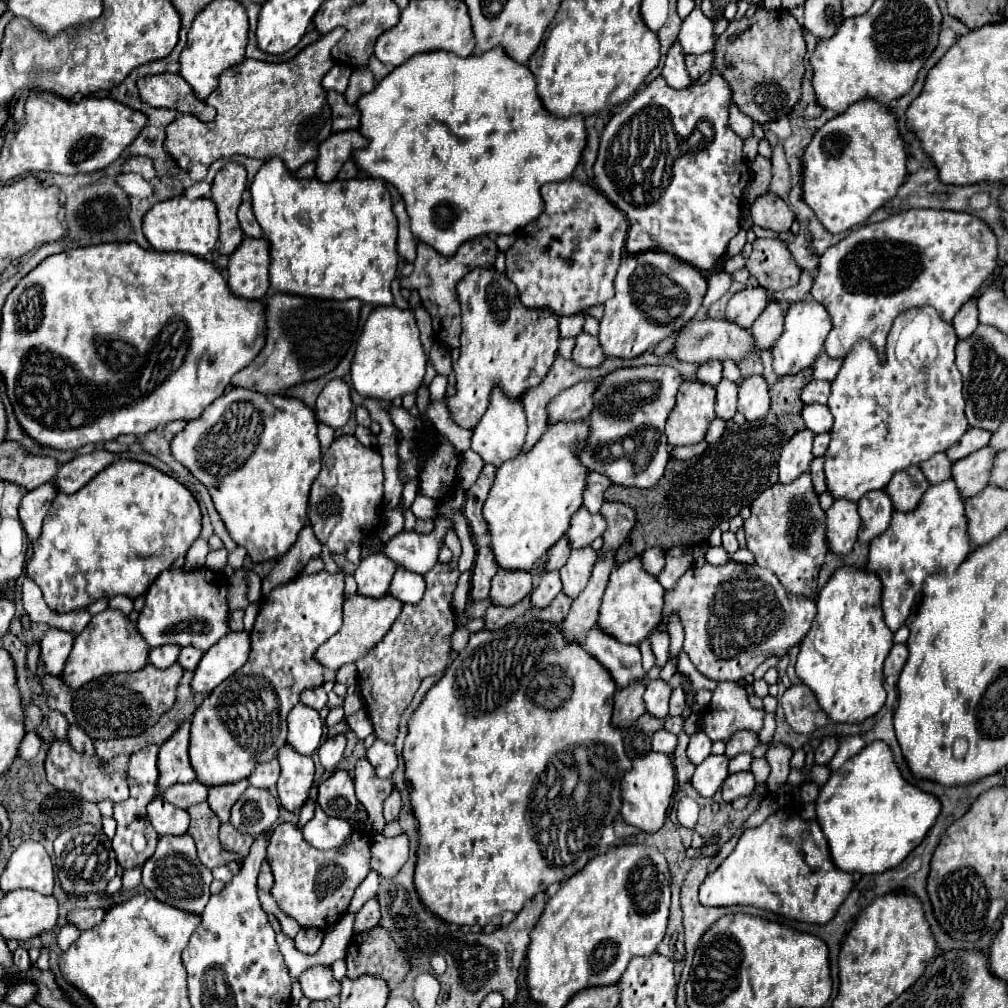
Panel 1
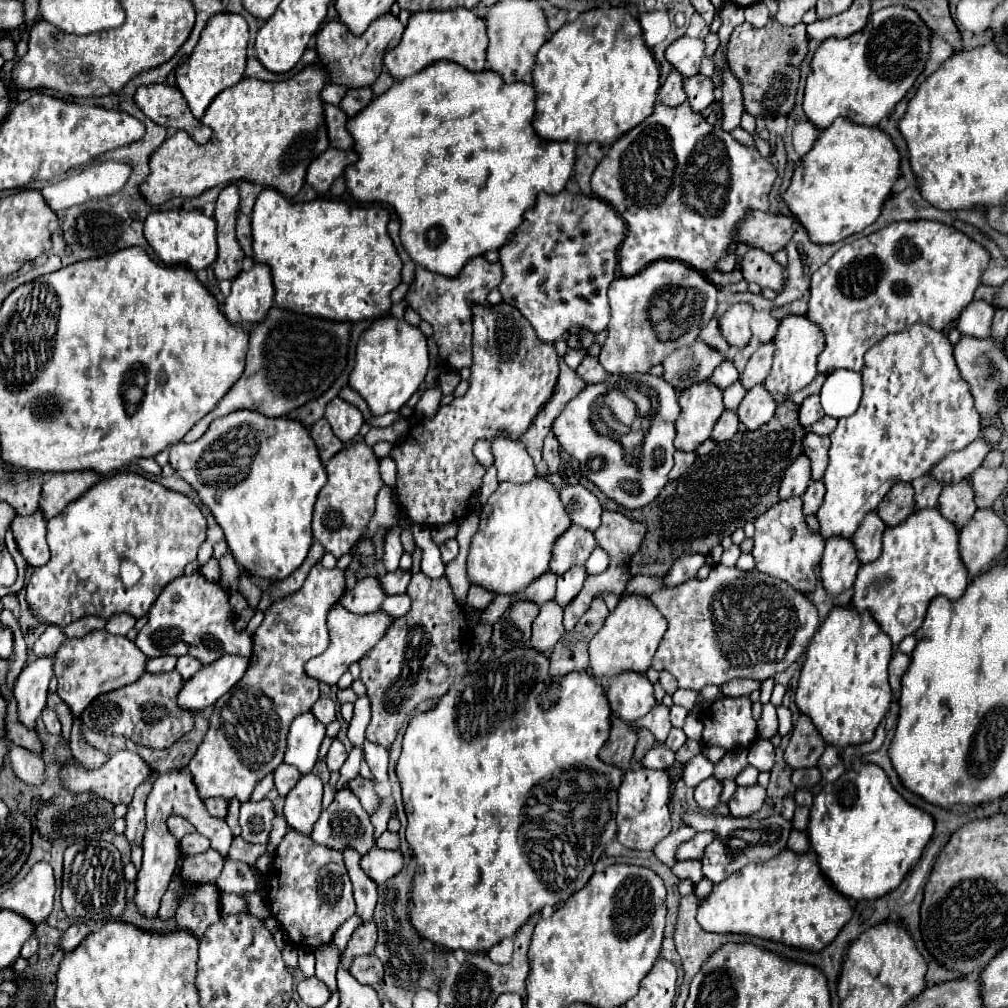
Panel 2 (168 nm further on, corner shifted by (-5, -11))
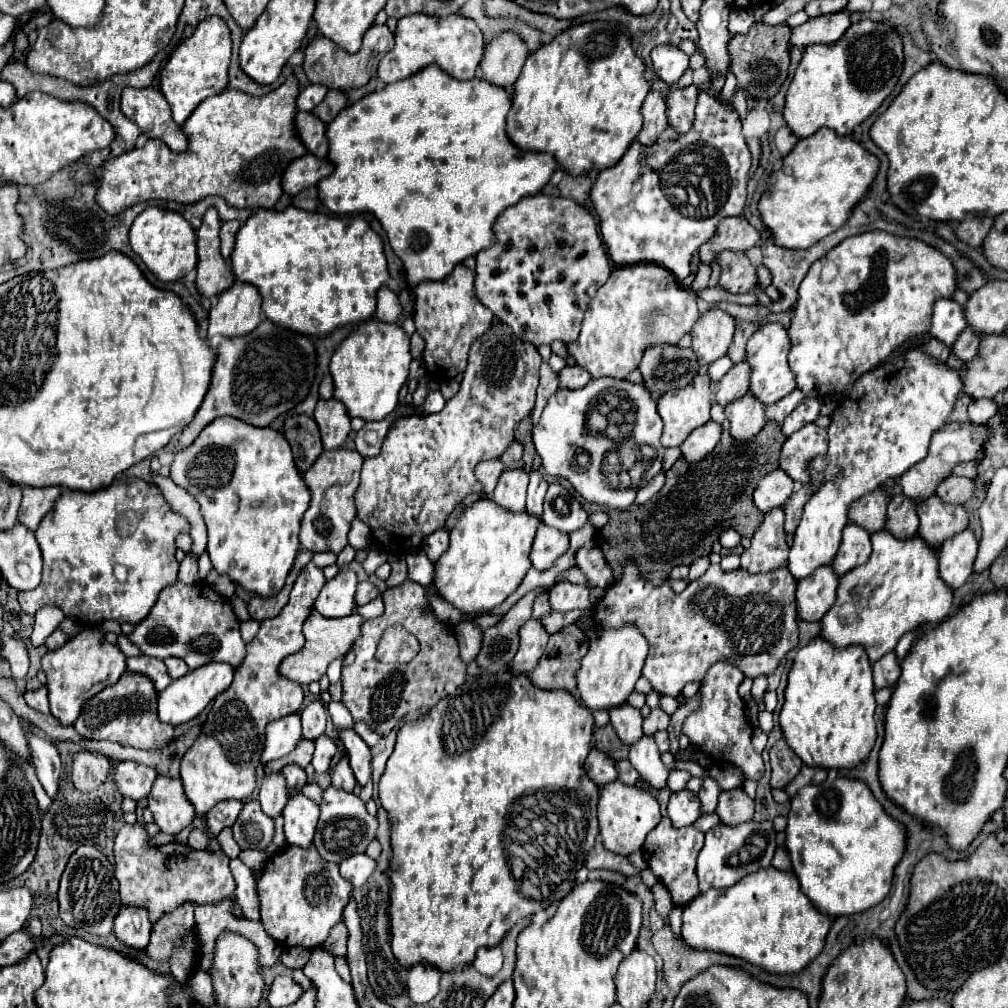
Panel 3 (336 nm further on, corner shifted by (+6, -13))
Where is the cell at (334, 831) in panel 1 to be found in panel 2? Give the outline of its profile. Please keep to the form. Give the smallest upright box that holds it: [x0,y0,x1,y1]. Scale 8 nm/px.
[343,849,377,923]

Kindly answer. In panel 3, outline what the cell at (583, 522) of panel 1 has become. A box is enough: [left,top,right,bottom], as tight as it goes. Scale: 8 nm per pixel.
[530,525,570,571]

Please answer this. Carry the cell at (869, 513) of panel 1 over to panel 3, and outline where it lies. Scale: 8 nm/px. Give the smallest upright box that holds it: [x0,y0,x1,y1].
[832,523,872,577]

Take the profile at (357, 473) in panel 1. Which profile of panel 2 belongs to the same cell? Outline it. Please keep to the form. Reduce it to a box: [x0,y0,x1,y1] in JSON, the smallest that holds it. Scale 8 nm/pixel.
[313,443,383,557]

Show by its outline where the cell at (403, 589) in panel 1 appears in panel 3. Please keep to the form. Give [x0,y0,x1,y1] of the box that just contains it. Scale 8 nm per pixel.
[358,597,384,619]

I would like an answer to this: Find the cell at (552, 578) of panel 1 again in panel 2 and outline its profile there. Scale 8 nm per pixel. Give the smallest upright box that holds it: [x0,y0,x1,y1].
[531,599,565,655]

